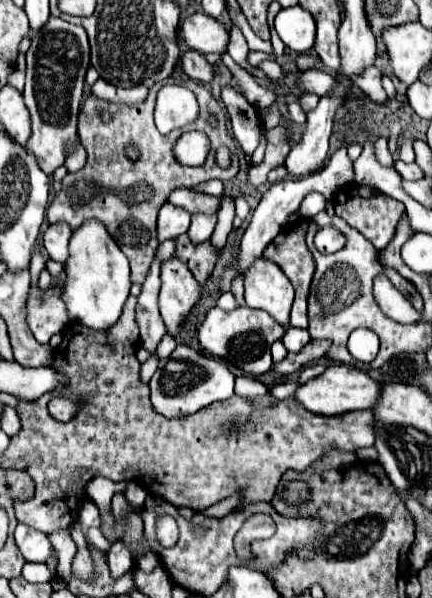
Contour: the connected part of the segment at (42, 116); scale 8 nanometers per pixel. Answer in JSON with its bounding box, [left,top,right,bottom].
[24,17,90,175]

